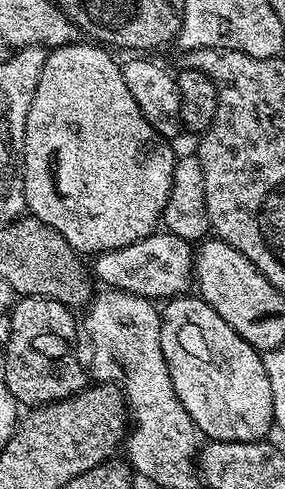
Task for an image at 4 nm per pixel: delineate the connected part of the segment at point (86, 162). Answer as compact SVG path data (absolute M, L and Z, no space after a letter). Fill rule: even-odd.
M92 41L67 43L65 47L54 47L48 51L48 59L42 69L42 77L38 77L38 89L34 89L34 97L30 101L30 109L26 113L26 129L24 130L24 205L31 218L50 225L76 252L84 257L95 257L104 251L122 249L126 245L134 245L147 235L153 234L161 222L164 206L170 197L170 185L174 177L174 165L177 152L172 152L173 144L159 135L146 121L142 109L138 109L138 101L134 101L130 89L126 89L126 81L122 81L121 64L115 63L103 46Z

